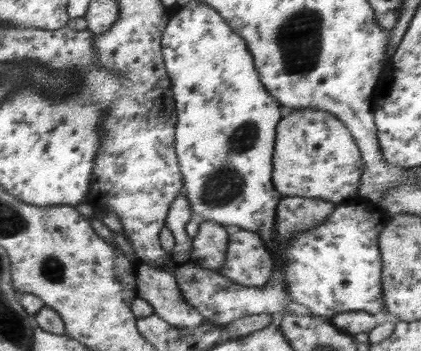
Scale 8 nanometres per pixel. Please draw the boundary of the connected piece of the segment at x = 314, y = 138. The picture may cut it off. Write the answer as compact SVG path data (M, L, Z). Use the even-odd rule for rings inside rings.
M297 108L285 112L276 128L275 186L289 197L344 203L358 194L364 174L363 153L347 124L325 110Z

